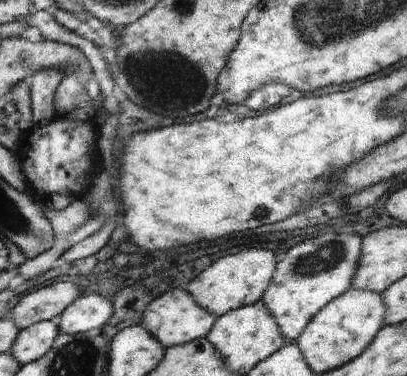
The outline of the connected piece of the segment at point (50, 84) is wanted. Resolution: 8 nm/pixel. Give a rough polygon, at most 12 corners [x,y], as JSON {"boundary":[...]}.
{"boundary":[[62,71],[31,75],[30,107],[34,125],[57,117],[53,97]]}

